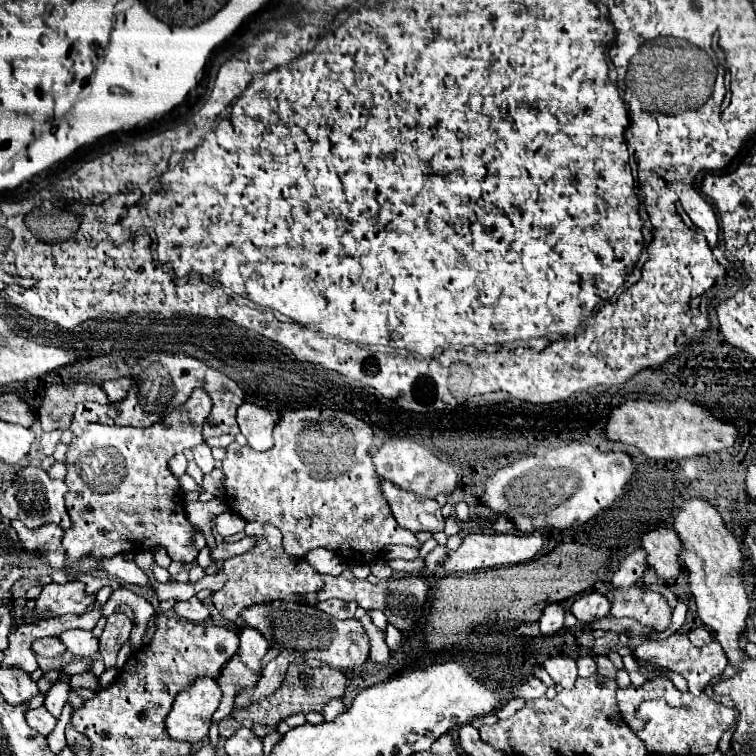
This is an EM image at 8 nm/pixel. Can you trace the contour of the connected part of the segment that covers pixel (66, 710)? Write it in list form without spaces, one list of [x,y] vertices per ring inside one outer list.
[[[67,702],[62,709],[62,713],[60,715],[59,720],[57,721],[55,729],[47,738],[48,746],[50,746],[50,749],[56,755],[64,747],[67,746],[66,738],[65,738],[65,728],[66,728],[67,723],[69,722],[71,713],[72,713],[72,707]]]

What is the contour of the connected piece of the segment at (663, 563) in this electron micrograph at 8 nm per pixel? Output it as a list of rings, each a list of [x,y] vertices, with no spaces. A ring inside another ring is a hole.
[[[656,526],[642,536],[642,548],[646,550],[646,562],[656,570],[664,580],[670,580],[680,574],[680,540],[676,532],[668,526]]]

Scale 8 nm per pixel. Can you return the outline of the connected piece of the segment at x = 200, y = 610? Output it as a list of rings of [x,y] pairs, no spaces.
[[[196,596],[190,598],[190,600],[184,600],[184,602],[176,602],[174,612],[176,612],[180,618],[186,618],[186,620],[190,620],[190,622],[208,622],[208,620],[210,620],[208,604],[200,602]]]

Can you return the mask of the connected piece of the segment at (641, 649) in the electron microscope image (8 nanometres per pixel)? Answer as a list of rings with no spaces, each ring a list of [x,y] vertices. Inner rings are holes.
[[[674,632],[672,636],[668,636],[668,638],[664,638],[664,640],[644,642],[644,644],[640,644],[640,646],[636,646],[634,654],[636,654],[638,658],[642,658],[642,660],[652,660],[652,662],[656,662],[656,664],[662,666],[664,670],[672,670],[672,672],[682,674],[682,676],[688,680],[688,690],[690,690],[692,694],[700,694],[712,678],[716,678],[716,676],[720,676],[720,674],[724,672],[724,668],[726,668],[726,664],[728,664],[726,654],[724,654],[722,646],[720,646],[716,640],[712,640],[710,644],[706,644],[706,646],[702,646],[702,648],[696,648],[696,646],[692,646],[692,642],[688,640],[688,636],[686,636],[686,634],[680,634],[680,632]]]

